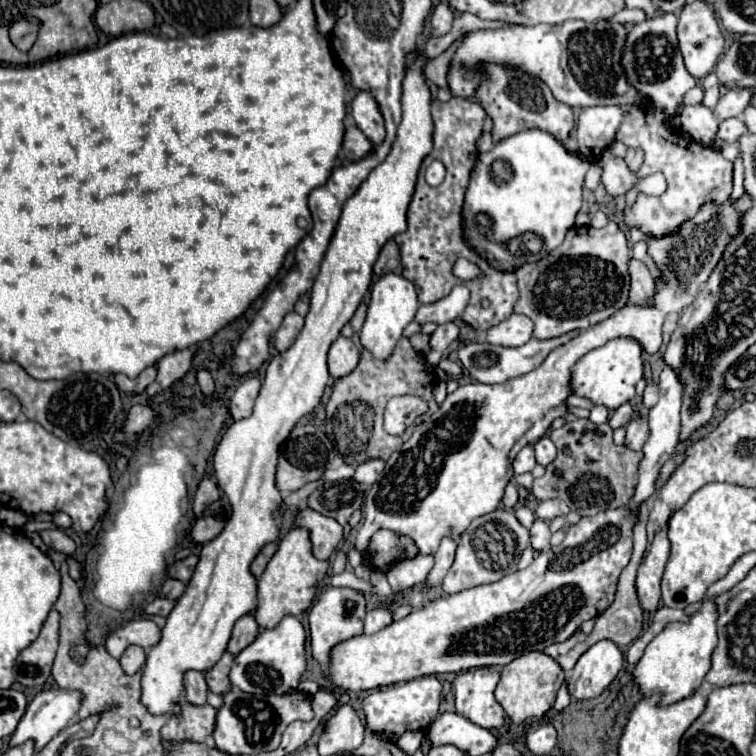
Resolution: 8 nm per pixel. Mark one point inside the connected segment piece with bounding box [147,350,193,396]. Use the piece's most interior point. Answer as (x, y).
(172, 367)

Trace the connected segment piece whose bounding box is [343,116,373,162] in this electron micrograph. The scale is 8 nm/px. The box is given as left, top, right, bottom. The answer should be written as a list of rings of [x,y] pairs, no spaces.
[[[347,116],[345,118],[345,136],[343,136],[343,152],[345,158],[355,162],[361,160],[365,154],[371,152],[371,142],[365,138],[365,134],[353,124],[353,118]]]

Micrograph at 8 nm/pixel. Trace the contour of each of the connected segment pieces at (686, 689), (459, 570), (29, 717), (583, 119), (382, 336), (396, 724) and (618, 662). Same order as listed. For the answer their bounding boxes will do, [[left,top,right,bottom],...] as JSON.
[[635,598,717,704],[443,508,529,594],[11,690,83,752],[577,106,623,162],[361,272,419,360],[363,675,441,742],[569,640,623,700]]

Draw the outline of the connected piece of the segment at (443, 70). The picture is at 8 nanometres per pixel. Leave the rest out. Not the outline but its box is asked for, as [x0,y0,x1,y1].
[425,40,459,90]

